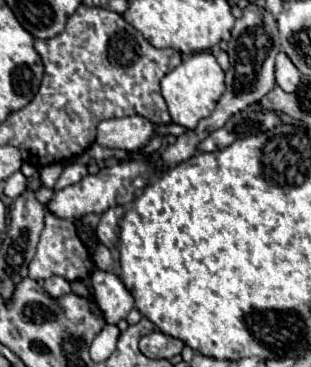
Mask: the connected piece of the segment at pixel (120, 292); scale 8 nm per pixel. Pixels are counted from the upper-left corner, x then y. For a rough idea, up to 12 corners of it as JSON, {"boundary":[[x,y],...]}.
{"boundary":[[91,273],[93,297],[107,323],[125,319],[133,297],[119,275]]}

